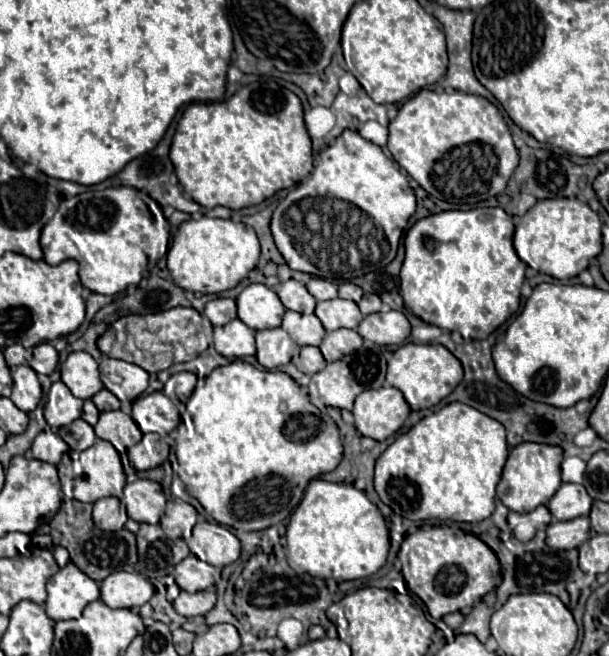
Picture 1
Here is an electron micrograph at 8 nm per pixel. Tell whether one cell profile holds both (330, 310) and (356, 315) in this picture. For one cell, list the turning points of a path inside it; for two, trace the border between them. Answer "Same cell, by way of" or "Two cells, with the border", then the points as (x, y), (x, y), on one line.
Same cell, by way of (343, 315)

